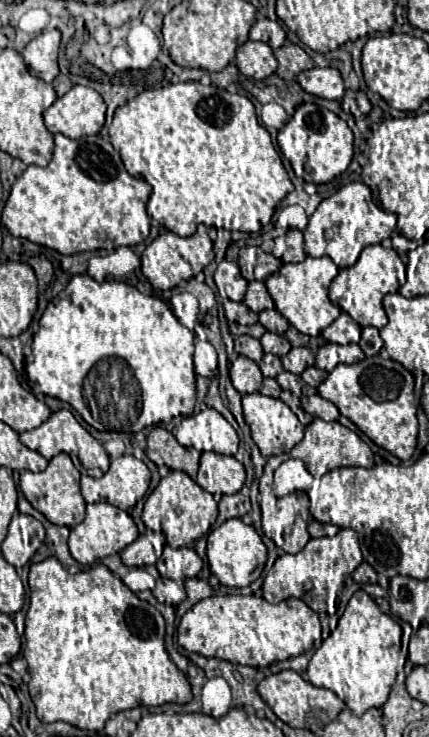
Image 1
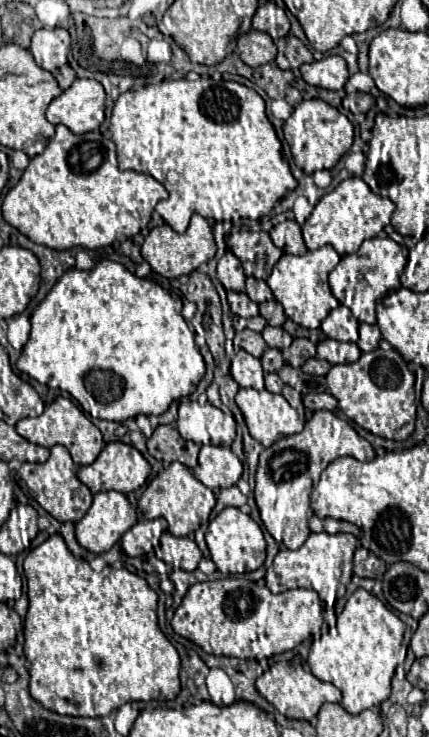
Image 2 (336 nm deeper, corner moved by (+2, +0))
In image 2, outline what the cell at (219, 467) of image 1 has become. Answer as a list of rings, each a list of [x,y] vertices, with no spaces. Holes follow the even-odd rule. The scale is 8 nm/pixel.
[[[202,446],[194,476],[208,488],[220,490],[234,486],[242,476],[242,462],[228,446]]]

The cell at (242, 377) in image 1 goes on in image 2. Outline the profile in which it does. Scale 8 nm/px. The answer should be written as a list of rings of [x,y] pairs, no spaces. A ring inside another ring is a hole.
[[[238,350],[238,354],[232,358],[232,376],[242,388],[264,388],[264,372],[258,358],[250,356],[244,350]]]

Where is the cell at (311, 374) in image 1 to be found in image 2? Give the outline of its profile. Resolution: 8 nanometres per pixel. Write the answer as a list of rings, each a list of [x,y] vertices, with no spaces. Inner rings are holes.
[[[310,358],[302,364],[302,370],[306,374],[326,374],[332,366],[326,360],[318,360],[318,358]]]

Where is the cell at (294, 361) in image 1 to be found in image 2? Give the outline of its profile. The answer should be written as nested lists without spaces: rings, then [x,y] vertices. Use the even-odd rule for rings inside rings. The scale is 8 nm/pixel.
[[[296,338],[290,348],[282,350],[282,354],[290,366],[300,368],[308,358],[316,356],[316,346],[308,338]]]

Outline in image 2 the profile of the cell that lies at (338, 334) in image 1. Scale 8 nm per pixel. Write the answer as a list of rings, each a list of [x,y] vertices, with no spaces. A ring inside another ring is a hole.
[[[344,304],[332,310],[324,318],[320,328],[328,338],[334,338],[340,342],[358,342],[358,320],[352,316],[352,312]]]

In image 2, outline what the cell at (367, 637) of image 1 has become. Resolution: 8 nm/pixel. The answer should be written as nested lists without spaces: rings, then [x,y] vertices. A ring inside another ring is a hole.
[[[358,588],[346,602],[336,626],[328,624],[318,640],[314,640],[308,656],[312,674],[334,684],[342,692],[342,708],[360,714],[366,708],[380,706],[390,696],[390,682],[398,660],[404,662],[408,647],[403,643],[405,624],[388,610],[372,592]]]

